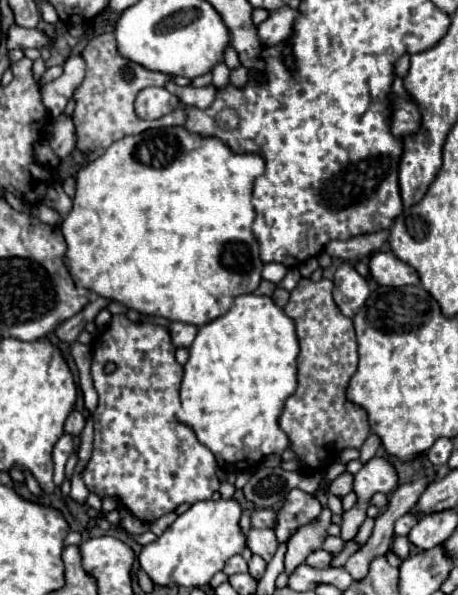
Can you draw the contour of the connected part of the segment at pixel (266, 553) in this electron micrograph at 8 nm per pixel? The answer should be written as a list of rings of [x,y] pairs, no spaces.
[[[251,528],[247,532],[247,546],[253,554],[259,554],[265,562],[271,562],[273,554],[279,546],[279,540],[275,536],[275,530],[271,530],[271,528],[265,528],[265,530]]]

